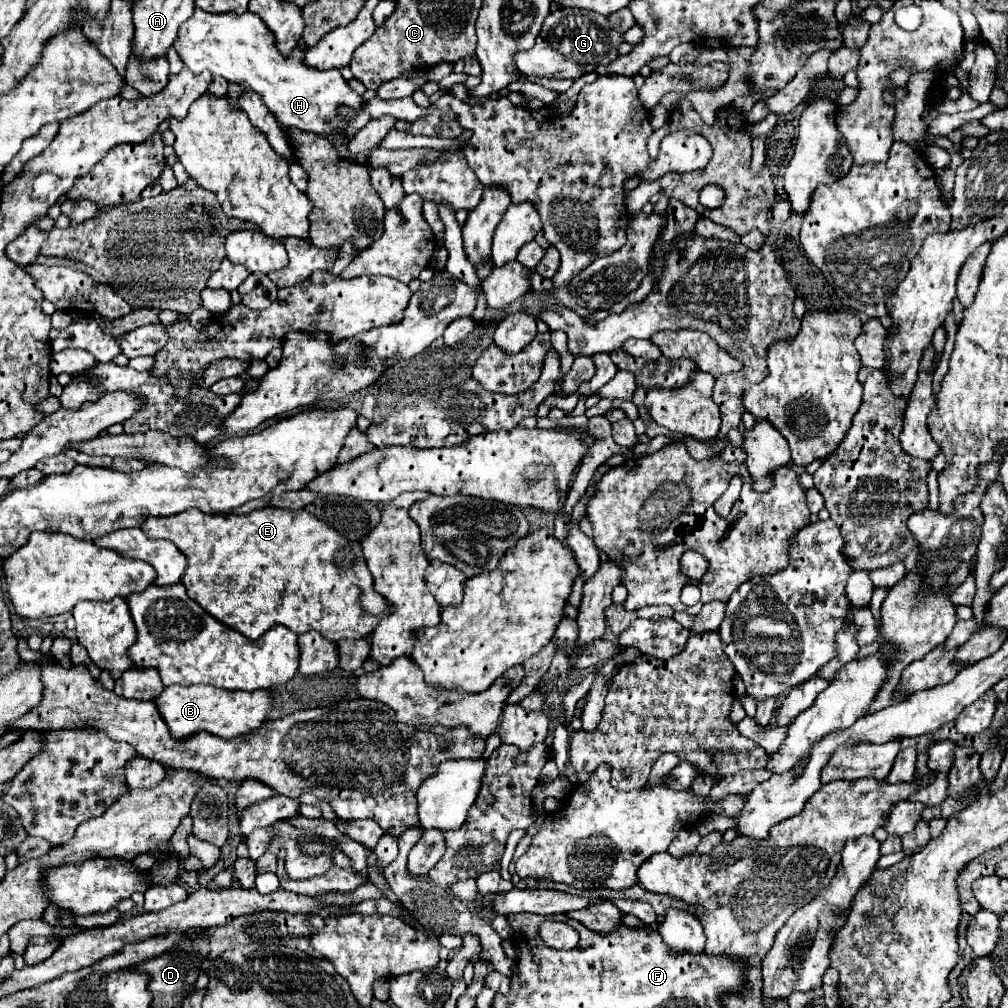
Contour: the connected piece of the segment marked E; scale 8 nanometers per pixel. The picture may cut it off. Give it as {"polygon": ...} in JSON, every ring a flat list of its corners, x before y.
{"polygon":[[260,508,250,514,202,514,184,510,164,518,148,518,140,528,148,538,164,538,178,546,188,558,188,568,182,576,188,596,216,620,250,640,258,640,266,630,278,624,292,628,296,634,316,630,330,642,342,638,358,640,368,636,380,618,394,608,374,590,374,580,360,544,340,536,306,510,284,512,280,508]]}

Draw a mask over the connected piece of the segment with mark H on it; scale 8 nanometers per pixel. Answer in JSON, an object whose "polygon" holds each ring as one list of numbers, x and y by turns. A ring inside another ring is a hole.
{"polygon":[[194,8,192,18,180,26,174,48,180,60,194,74,210,70,228,82,242,82,250,90,258,92,284,128,298,128,300,132,314,134,342,132,348,120,344,120,344,124,336,124,338,106,350,106,358,110,362,104,360,96,348,86,338,70,308,68,302,62,302,48,292,52,292,60,284,60,272,40,272,32,268,32,264,22,252,12,210,14,202,8]]}

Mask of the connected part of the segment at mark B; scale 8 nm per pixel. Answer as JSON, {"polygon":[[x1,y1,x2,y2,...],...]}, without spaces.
{"polygon":[[168,686,162,690,160,696,152,700,168,724,168,730,174,740,184,742,196,732,208,732,220,738,234,738,240,734,248,734,260,724,264,724,272,696,270,692,224,692,222,688,208,688,208,686]]}

